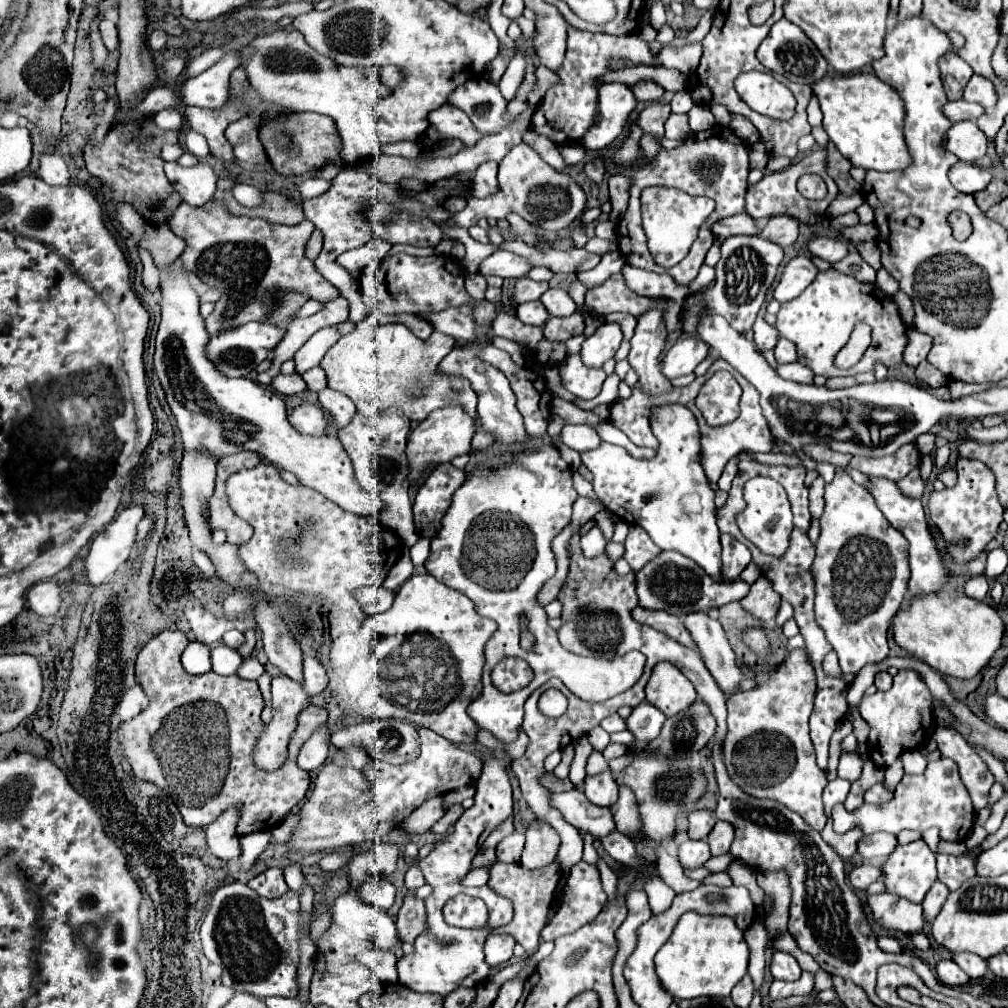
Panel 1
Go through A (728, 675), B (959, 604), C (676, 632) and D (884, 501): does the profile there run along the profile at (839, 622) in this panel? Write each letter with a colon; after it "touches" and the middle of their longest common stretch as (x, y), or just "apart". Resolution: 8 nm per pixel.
A: apart
B: touches (895, 614)
C: apart
D: touches (899, 532)

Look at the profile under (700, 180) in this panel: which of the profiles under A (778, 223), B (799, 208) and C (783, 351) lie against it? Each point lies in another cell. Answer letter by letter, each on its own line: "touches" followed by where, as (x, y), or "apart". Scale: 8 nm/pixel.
A: apart
B: touches (744, 199)
C: apart

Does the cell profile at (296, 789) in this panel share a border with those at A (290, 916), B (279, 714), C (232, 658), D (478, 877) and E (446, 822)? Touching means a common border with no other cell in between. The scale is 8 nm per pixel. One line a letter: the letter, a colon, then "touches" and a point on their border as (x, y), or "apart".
A: apart
B: touches (287, 747)
C: touches (222, 674)
D: apart
E: apart

